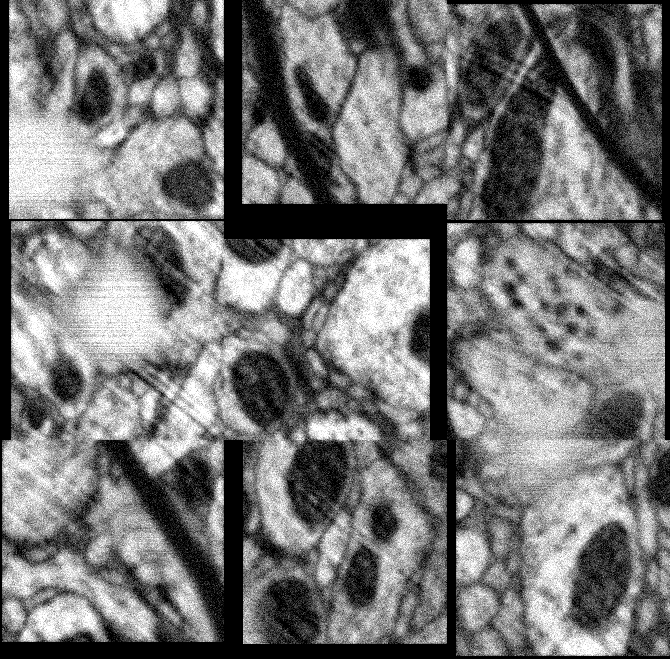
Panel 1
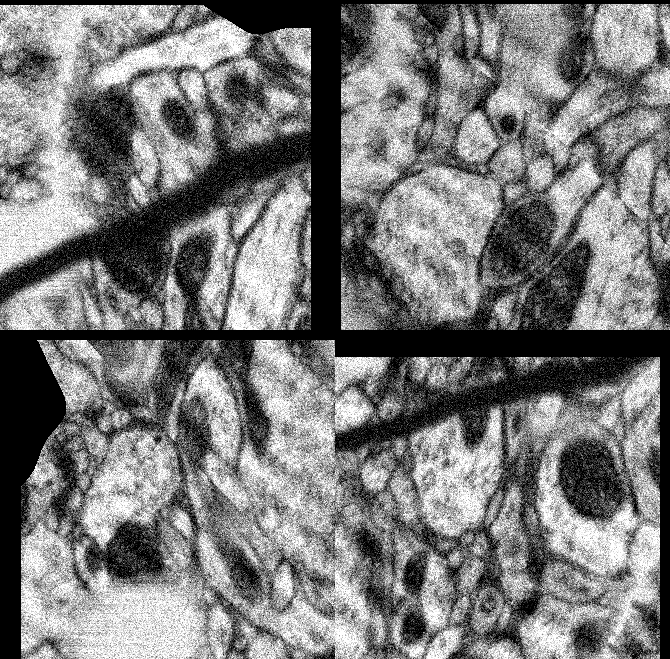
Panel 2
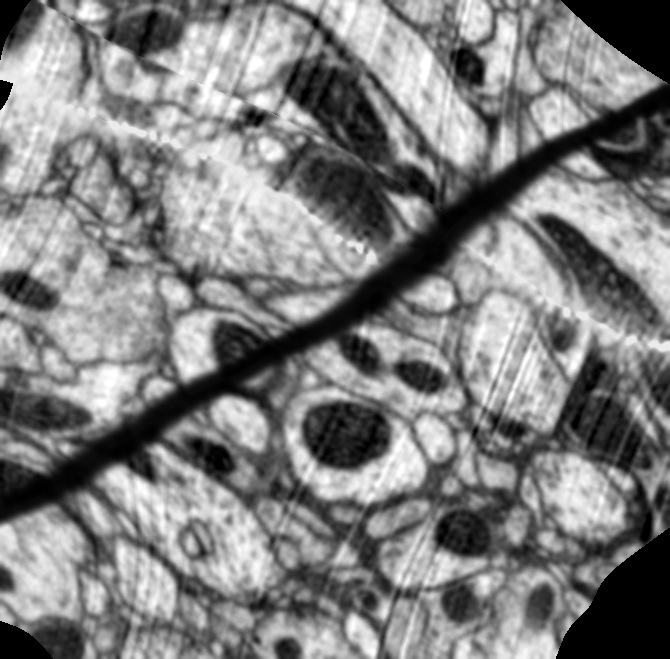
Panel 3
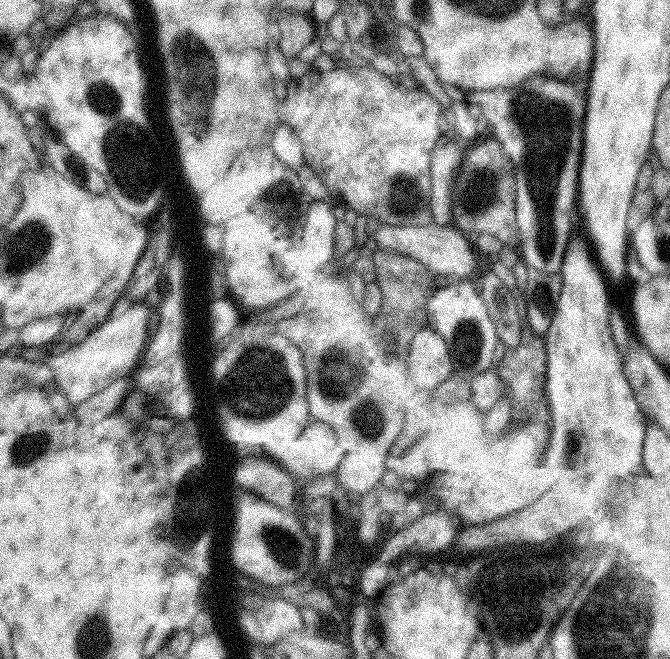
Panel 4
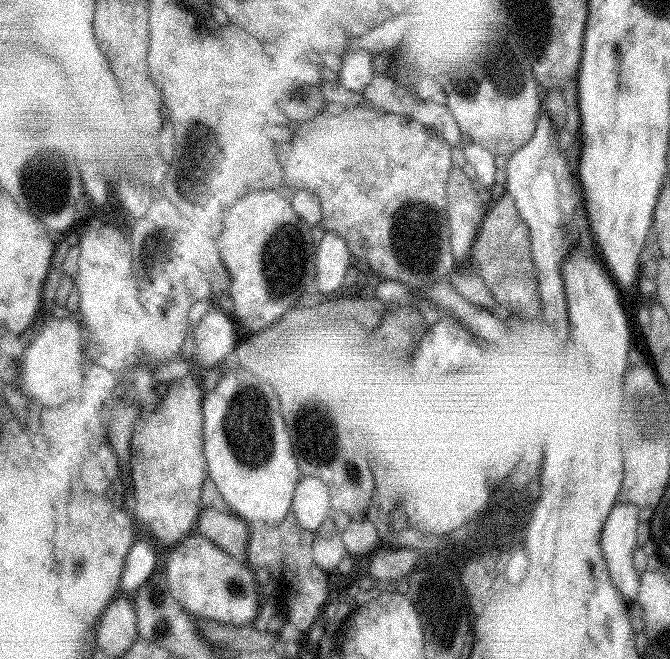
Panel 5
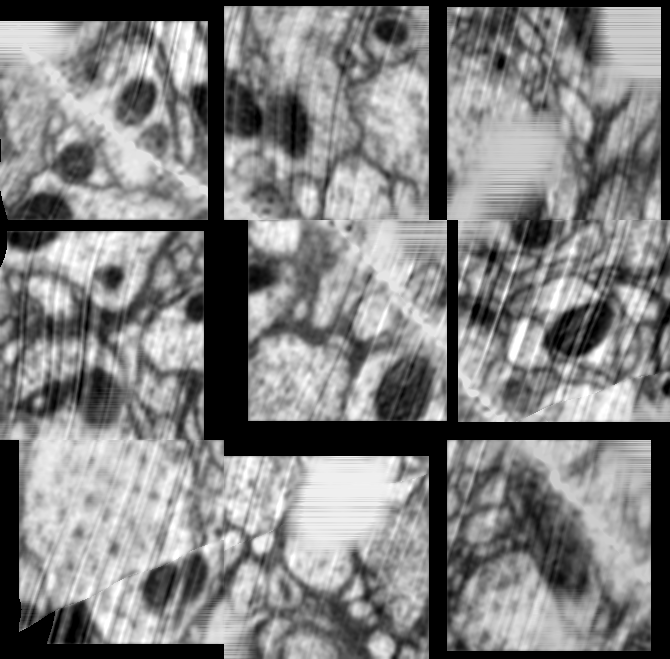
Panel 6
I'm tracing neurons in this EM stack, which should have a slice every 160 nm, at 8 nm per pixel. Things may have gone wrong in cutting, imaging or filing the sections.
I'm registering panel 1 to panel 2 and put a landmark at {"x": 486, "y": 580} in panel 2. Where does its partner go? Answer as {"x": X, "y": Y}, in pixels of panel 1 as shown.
{"x": 168, "y": 77}

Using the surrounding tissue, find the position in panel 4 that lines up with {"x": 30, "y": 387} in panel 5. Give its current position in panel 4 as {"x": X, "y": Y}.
{"x": 96, "y": 372}

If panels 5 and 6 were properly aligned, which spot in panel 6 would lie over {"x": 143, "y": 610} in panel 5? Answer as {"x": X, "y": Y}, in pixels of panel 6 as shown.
{"x": 260, "y": 586}

